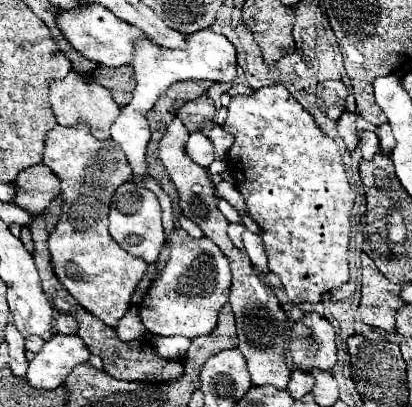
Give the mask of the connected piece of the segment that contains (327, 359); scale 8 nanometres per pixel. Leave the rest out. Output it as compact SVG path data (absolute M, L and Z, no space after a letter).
M316 312L304 314L298 322L292 324L290 354L298 370L332 370L336 364L336 352L334 328Z

